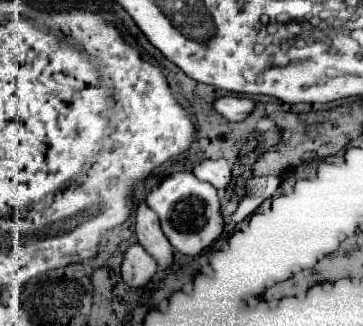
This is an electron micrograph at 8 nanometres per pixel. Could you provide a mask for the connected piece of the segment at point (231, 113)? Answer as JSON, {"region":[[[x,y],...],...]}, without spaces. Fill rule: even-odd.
{"region":[[[228,95],[228,97],[214,99],[212,107],[214,107],[216,113],[220,113],[228,121],[242,121],[254,109],[254,101],[246,99],[246,97],[232,97],[232,95]]]}

